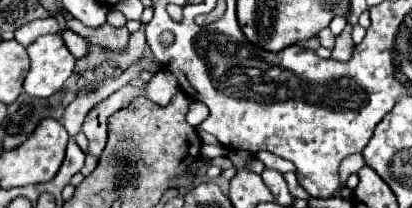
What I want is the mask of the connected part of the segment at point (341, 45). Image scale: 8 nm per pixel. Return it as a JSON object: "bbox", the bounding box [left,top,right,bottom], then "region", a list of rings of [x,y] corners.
{"bbox":[332,23,354,61],"region":[[[348,23],[346,29],[336,37],[336,45],[332,49],[332,59],[338,59],[338,61],[348,61],[352,57],[352,51],[354,51],[354,41],[350,37],[350,31],[352,31],[352,25]]]}

